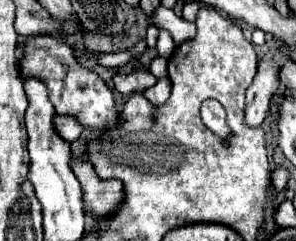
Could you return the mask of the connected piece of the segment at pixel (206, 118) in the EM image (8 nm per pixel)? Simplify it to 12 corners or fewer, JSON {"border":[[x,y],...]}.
{"border":[[202,102],[202,122],[222,140],[226,126],[218,126],[218,102]]}

